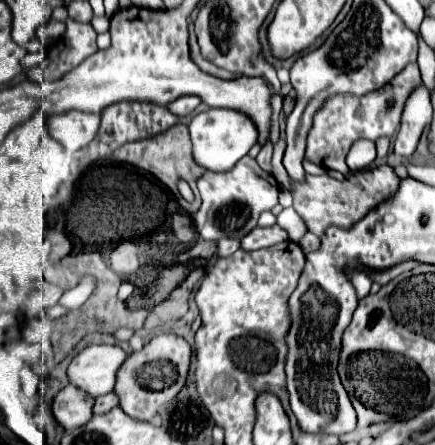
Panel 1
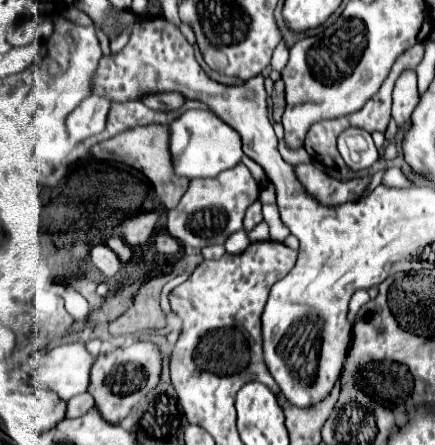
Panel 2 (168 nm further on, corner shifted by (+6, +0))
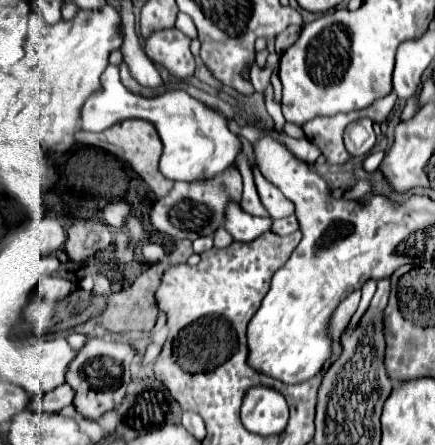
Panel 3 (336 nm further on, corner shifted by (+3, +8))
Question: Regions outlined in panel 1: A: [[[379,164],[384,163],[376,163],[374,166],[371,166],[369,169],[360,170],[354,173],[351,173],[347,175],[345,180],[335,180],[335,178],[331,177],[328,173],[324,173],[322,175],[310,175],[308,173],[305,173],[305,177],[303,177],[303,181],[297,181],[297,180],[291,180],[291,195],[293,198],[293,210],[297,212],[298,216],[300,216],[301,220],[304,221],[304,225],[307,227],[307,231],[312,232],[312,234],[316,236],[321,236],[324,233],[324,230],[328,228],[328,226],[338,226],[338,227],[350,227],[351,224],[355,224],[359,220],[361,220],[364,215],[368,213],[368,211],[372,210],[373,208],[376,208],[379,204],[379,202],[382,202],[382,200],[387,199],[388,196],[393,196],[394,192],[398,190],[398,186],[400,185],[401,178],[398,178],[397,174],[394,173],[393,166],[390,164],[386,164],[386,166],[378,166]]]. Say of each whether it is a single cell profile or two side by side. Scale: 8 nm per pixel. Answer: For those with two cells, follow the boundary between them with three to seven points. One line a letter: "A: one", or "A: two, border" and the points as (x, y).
A: one

